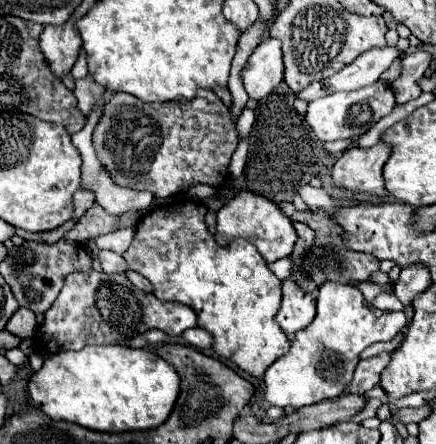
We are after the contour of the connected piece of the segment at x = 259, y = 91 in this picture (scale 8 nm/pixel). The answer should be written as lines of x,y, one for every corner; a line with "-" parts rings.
268,34
262,36
262,42
244,64
240,76
248,98
266,98
284,80
282,44
278,44
278,40
270,38

